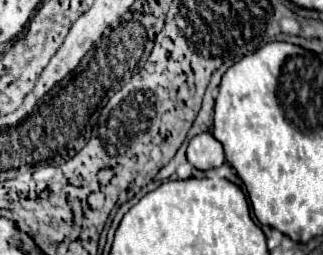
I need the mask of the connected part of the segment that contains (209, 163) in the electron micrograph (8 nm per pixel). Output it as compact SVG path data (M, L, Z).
M203 132L195 136L187 146L187 160L197 170L213 170L225 162L223 146L213 138L213 134Z

